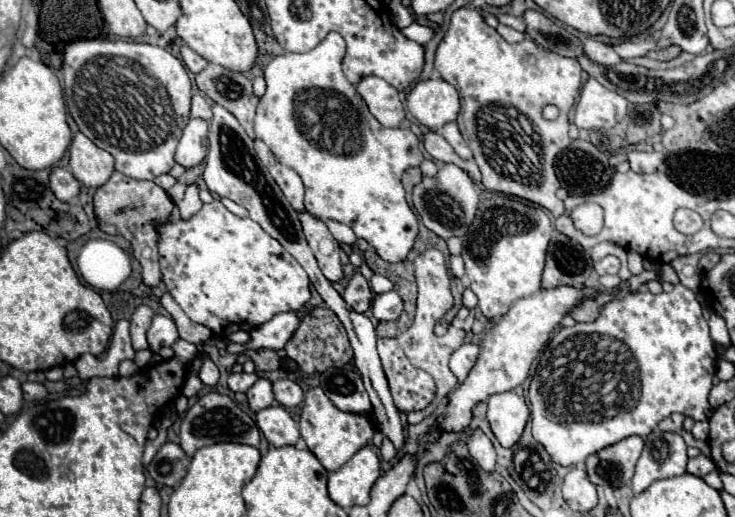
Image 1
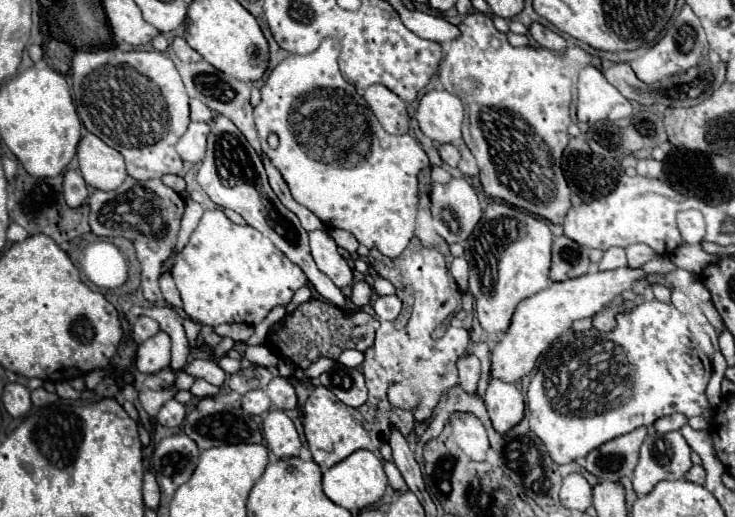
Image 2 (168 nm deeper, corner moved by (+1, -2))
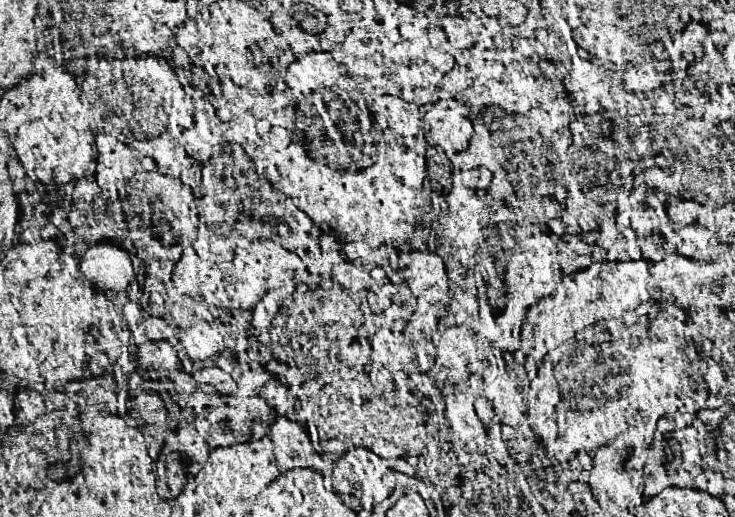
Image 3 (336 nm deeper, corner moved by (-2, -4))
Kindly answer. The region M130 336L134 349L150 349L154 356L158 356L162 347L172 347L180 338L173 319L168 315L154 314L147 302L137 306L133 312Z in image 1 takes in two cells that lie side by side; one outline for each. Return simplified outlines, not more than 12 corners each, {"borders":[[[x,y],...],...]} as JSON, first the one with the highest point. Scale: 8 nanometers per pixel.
{"borders":[[[148,303],[130,319],[130,336],[137,351],[148,349],[146,333],[154,317]],[[154,314],[146,333],[148,349],[158,356],[179,338],[170,316]]]}

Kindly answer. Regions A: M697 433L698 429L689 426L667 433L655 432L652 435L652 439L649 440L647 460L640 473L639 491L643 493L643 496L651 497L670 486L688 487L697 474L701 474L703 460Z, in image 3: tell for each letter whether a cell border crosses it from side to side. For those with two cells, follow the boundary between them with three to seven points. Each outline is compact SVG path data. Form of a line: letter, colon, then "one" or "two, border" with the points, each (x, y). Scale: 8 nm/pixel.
A: one

